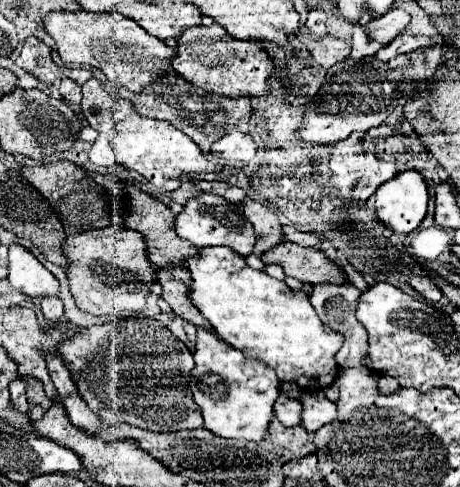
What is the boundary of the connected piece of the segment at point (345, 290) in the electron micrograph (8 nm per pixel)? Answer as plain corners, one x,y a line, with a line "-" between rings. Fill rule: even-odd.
345,281
345,283
313,285
313,293
309,297
311,305
315,307
317,315
323,319
323,323
327,323
331,329
335,329
337,333
341,333
345,337
343,347
335,355
335,361
337,361
339,367
361,367
361,359
363,359
363,355
367,351
367,331
355,317
359,295
361,295
361,291
353,283

